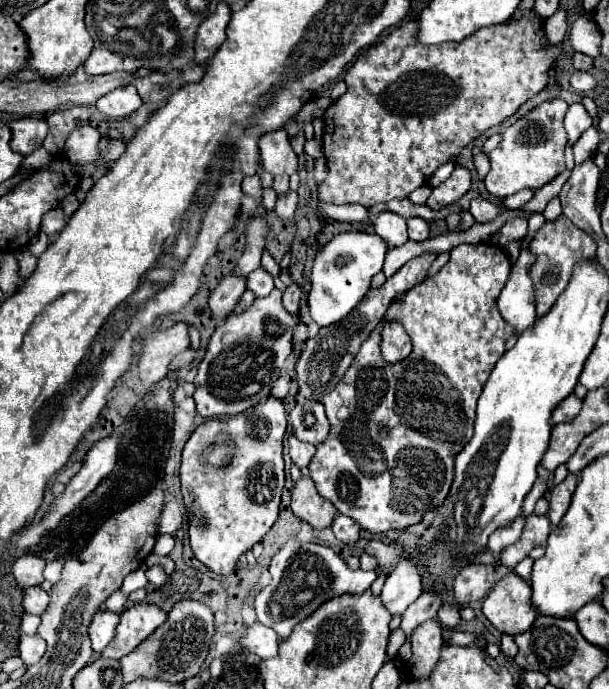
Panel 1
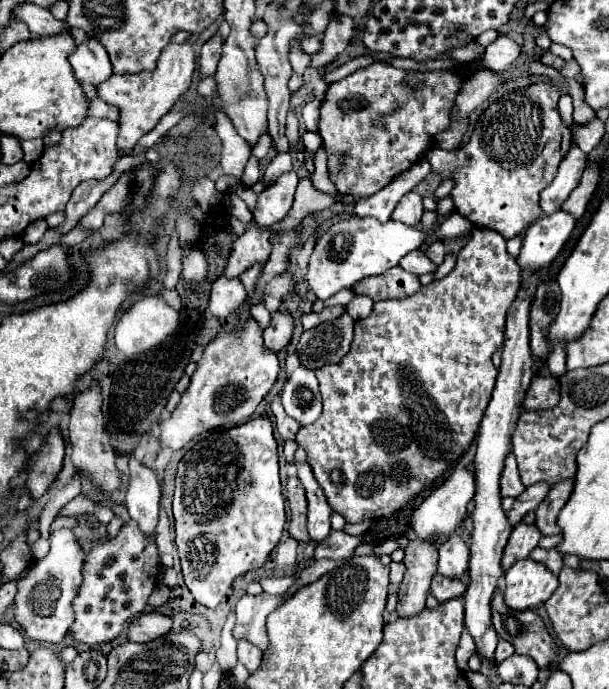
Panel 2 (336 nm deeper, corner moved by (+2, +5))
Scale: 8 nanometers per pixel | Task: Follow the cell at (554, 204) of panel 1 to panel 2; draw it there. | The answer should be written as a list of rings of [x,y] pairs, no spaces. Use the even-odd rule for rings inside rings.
[[[556,212],[552,216],[544,216],[528,228],[524,240],[522,240],[522,250],[518,256],[518,264],[522,272],[532,272],[536,268],[546,268],[564,242],[570,238],[570,232],[574,230],[574,218],[568,212]]]

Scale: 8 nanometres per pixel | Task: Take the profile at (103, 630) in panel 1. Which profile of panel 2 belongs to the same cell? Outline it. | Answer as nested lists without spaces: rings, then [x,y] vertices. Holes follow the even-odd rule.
[[[66,528],[52,532],[48,542],[50,552],[18,576],[18,594],[12,608],[14,620],[30,640],[58,644],[62,642],[62,636],[66,636],[68,624],[72,624],[72,596],[76,596],[76,588],[80,586],[80,564],[84,560],[84,550],[74,532]]]

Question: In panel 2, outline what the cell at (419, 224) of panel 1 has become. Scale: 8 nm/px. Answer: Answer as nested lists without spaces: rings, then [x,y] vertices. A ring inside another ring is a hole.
[[[420,250],[410,252],[408,256],[404,256],[404,260],[400,262],[400,266],[402,266],[404,270],[408,270],[408,272],[416,274],[416,276],[422,276],[422,274],[434,272],[434,270],[438,268],[438,266],[436,266],[436,264],[432,264],[432,262],[424,256],[424,252],[420,252]]]

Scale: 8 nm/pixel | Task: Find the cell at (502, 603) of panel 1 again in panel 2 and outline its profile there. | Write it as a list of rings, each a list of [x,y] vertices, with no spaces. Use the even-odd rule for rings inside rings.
[[[524,558],[516,562],[506,572],[504,602],[512,610],[528,610],[536,606],[524,604],[544,604],[558,588],[558,578],[540,562]]]

